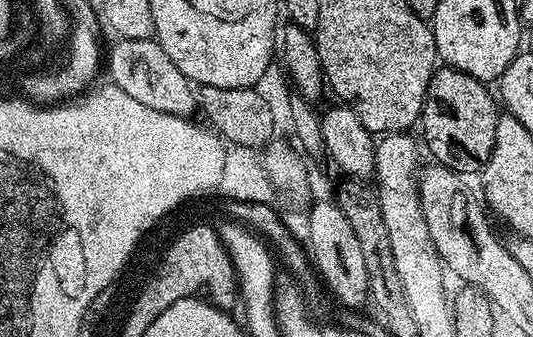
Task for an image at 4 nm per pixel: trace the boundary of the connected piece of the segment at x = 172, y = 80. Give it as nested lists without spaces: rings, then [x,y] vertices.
[[[116,38],[113,46],[106,50],[106,74],[110,77],[111,85],[122,88],[130,100],[138,100],[138,104],[146,104],[146,108],[154,108],[158,112],[173,114],[179,118],[188,118],[198,110],[198,94],[194,84],[183,74],[178,72],[178,64],[166,56],[166,52],[160,47],[160,43],[147,38],[146,40],[130,40],[129,38]]]

